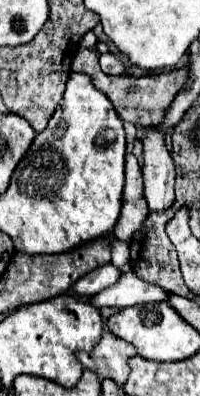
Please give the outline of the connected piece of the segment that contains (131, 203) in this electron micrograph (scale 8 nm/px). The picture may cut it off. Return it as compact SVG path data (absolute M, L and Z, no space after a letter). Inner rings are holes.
M126 155L126 185L122 195L122 213L116 223L116 237L130 241L130 237L142 227L148 215L148 205L142 189L142 171L134 155Z

